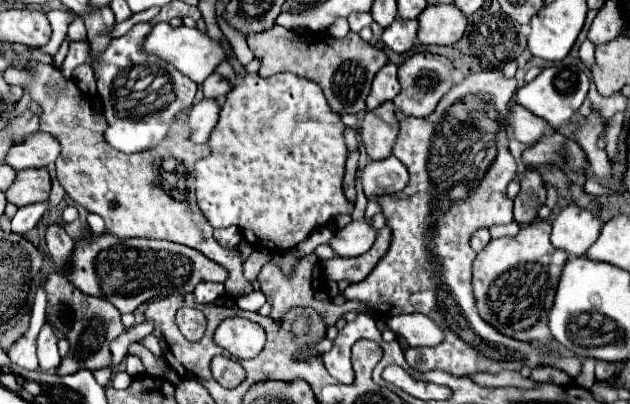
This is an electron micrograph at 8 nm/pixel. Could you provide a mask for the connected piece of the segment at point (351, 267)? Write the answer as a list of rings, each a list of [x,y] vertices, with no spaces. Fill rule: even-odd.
[[[384,226],[378,232],[378,238],[376,238],[374,246],[366,254],[356,256],[356,258],[334,256],[330,260],[324,260],[322,268],[324,268],[326,278],[334,280],[334,282],[340,282],[340,280],[360,282],[360,280],[364,280],[376,268],[376,264],[384,258],[384,254],[388,252],[390,240],[392,240],[392,232],[388,230],[388,226]]]

